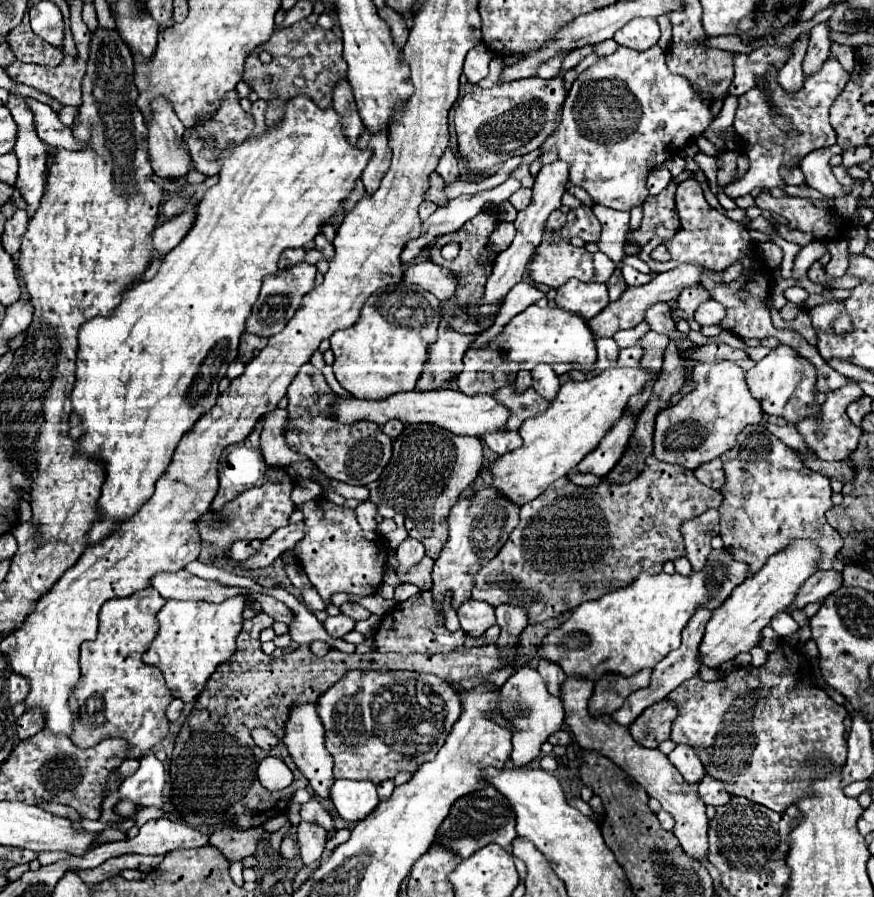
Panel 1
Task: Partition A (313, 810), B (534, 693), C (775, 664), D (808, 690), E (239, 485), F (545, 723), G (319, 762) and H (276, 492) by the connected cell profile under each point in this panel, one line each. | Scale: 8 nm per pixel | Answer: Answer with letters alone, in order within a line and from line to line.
A
B F
C D
E
G
H

